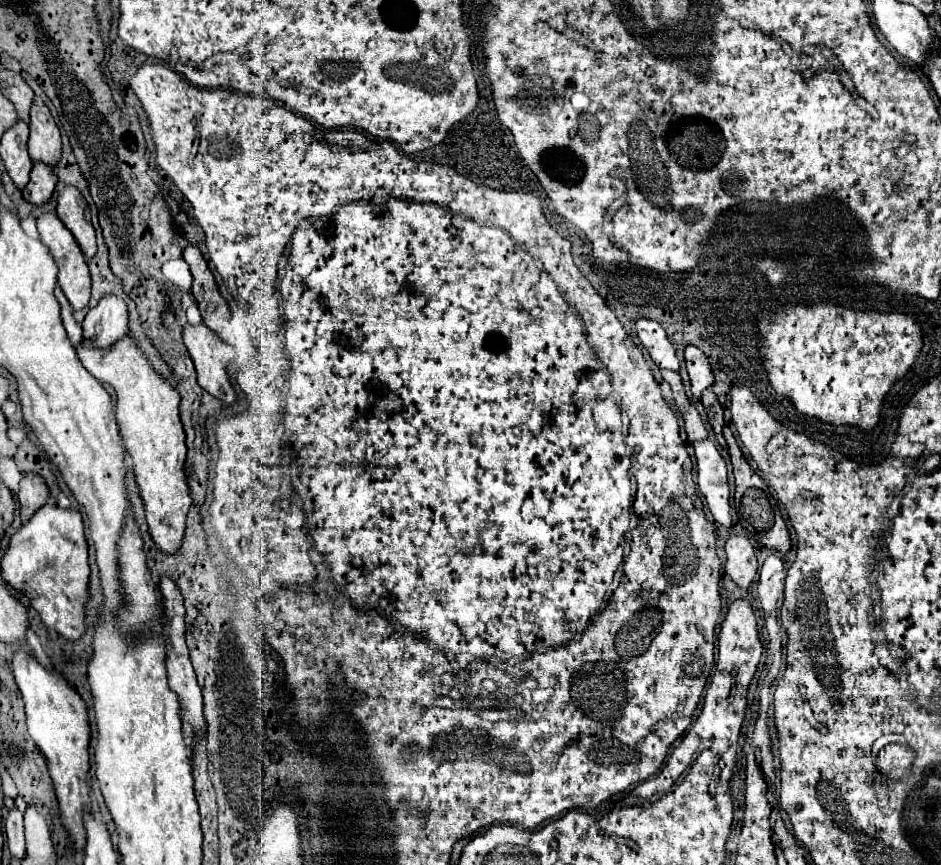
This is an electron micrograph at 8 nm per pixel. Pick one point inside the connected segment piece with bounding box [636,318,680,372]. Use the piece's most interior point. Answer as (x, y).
(651, 334)

